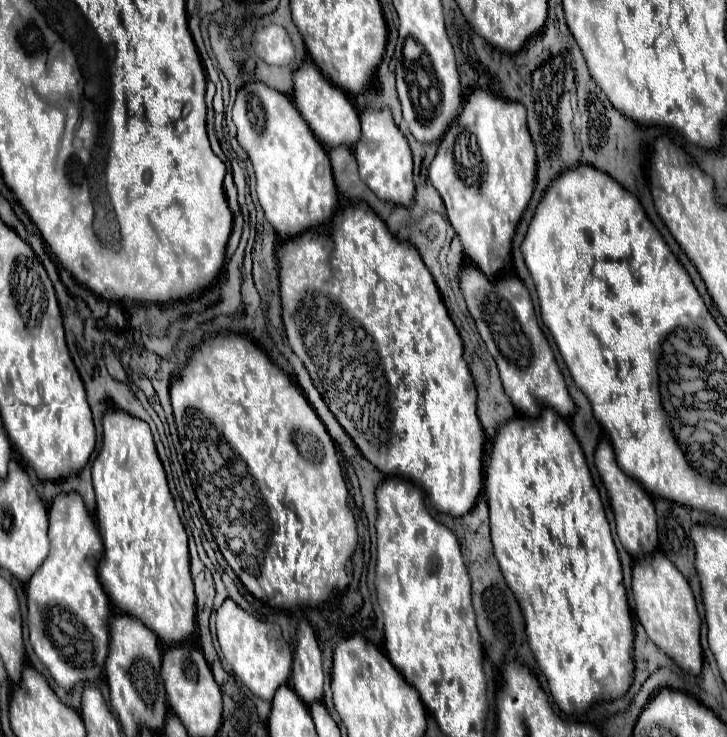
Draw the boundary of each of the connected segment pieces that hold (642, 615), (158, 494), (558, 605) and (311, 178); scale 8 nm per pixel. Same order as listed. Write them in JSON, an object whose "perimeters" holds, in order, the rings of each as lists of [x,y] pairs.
{"perimeters":[[[[656,552],[654,556],[646,556],[646,560],[634,562],[632,590],[636,602],[636,616],[644,626],[646,634],[650,636],[650,640],[682,670],[700,676],[702,672],[700,616],[688,580],[670,560],[666,560],[666,556],[662,556],[662,552]]],[[[110,408],[102,420],[104,444],[92,464],[92,480],[96,492],[96,522],[104,542],[104,554],[98,562],[100,582],[110,602],[124,614],[146,624],[164,644],[188,640],[196,630],[196,598],[190,576],[188,536],[174,506],[174,498],[166,484],[166,474],[158,458],[150,428],[144,420]]],[[[544,408],[538,418],[514,418],[506,426],[502,426],[494,438],[494,446],[488,454],[486,462],[486,496],[488,496],[488,508],[490,508],[490,534],[492,534],[492,544],[494,544],[494,554],[496,560],[502,568],[502,574],[506,578],[506,584],[514,592],[520,610],[524,614],[524,624],[526,624],[526,638],[530,644],[530,650],[538,662],[538,668],[546,676],[550,694],[554,702],[558,704],[560,710],[572,714],[590,708],[594,702],[602,700],[616,700],[622,698],[634,676],[634,658],[632,658],[632,646],[634,646],[634,628],[632,628],[632,618],[630,618],[630,608],[626,600],[626,590],[622,584],[622,566],[620,558],[612,540],[610,524],[604,514],[604,506],[600,500],[600,494],[592,482],[588,464],[584,460],[582,448],[570,430],[568,422],[558,416],[552,408]]],[[[248,82],[238,90],[232,120],[238,132],[236,138],[246,150],[256,174],[256,194],[264,218],[276,234],[280,238],[292,238],[310,226],[328,222],[338,204],[328,152],[314,138],[292,100],[264,82]]]]}

